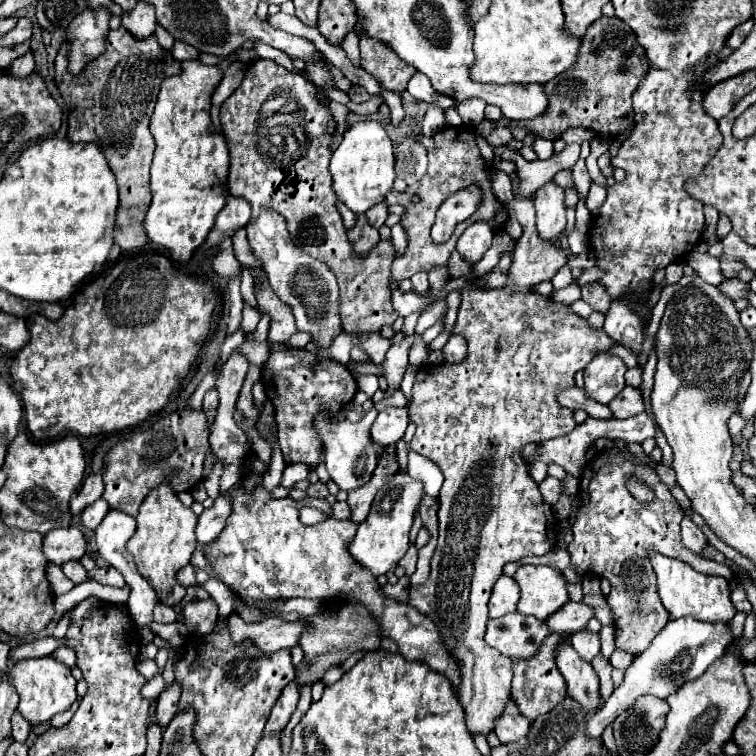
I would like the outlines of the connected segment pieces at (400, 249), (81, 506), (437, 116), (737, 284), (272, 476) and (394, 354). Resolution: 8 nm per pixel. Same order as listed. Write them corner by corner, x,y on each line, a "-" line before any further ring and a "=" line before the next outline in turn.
396,224
391,228
391,238
396,254
403,254
408,244
408,238
404,228
400,224
=
91,474
87,476
87,480
83,482
81,490
71,498
69,502
69,512
71,516
77,516
81,514
91,502
95,502
99,496
103,494
103,480
101,480
101,474
=
429,104
423,116
423,136
433,138
433,134
439,132
439,128
443,126
445,126
445,112
437,104
=
731,278
719,284
719,292
723,292
723,296
729,296
729,300
737,300
737,298
747,298
747,282
739,280
739,278
=
275,446
275,452
273,452
273,456
271,456
271,466
269,466
269,470
263,474
263,486
265,486
269,492
275,490
275,488
281,484
283,468
285,468
283,454
281,454
279,446
=
417,332
407,336
403,342
395,342
389,352
387,352
387,358
383,362
383,370
385,370
385,378
387,378
387,384
389,384
389,392
385,394
385,398
389,398
393,394
393,390
399,388
401,384
401,378
403,378
403,372
407,368
407,354
413,346
413,342
417,340

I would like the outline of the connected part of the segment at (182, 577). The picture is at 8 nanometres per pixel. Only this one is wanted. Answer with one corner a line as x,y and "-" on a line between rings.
187,564
187,566
177,574
177,580
187,588
187,586
193,586
193,584
197,582
195,574
197,574
197,568
195,568
193,564

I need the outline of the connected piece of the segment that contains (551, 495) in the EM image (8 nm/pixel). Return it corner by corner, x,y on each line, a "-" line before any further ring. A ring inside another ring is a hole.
545,478
541,484
539,484
539,490
541,490
541,494
543,494
543,500
547,502
547,504
555,504
557,500
559,500
559,496
561,496
561,482
557,480
557,478

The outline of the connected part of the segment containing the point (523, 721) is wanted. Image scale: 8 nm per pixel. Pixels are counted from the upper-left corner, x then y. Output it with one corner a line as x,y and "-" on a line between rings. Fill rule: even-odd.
509,698
509,702
505,704
503,714
495,718
495,734
499,736
499,740
503,744
505,742
515,742
529,732
529,724
531,722
519,714
519,710
515,708
515,702

